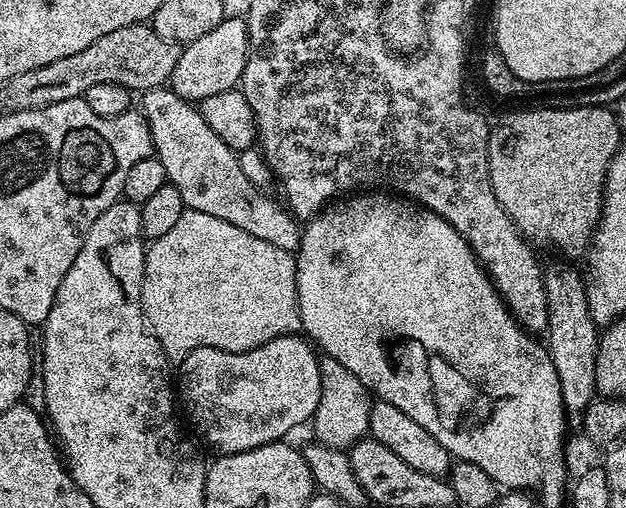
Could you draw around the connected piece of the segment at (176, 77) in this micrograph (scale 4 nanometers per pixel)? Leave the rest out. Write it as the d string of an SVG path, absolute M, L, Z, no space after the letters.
M224 18L217 26L213 26L213 30L209 30L209 34L204 34L182 49L177 66L171 74L169 87L190 102L230 92L242 81L247 53L246 19Z

